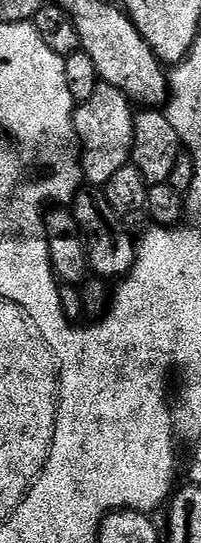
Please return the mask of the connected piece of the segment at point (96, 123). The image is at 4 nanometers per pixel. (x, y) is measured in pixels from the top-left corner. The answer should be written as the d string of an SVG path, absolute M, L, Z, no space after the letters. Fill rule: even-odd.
M97 96L75 107L72 119L84 182L92 188L103 188L119 170L129 165L134 154L134 110L127 98Z

